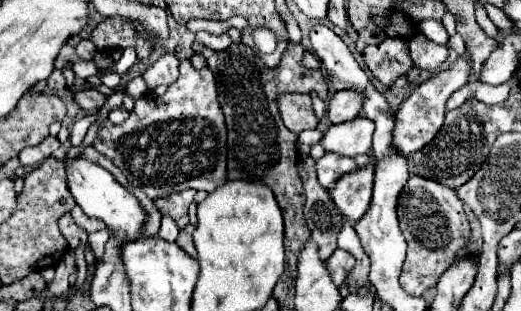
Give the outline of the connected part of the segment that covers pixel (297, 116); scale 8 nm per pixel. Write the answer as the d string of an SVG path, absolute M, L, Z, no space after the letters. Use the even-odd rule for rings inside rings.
M285 93L285 95L279 95L277 101L279 101L283 123L293 133L301 133L305 129L315 129L319 125L319 119L313 113L313 105L311 105L309 95Z

